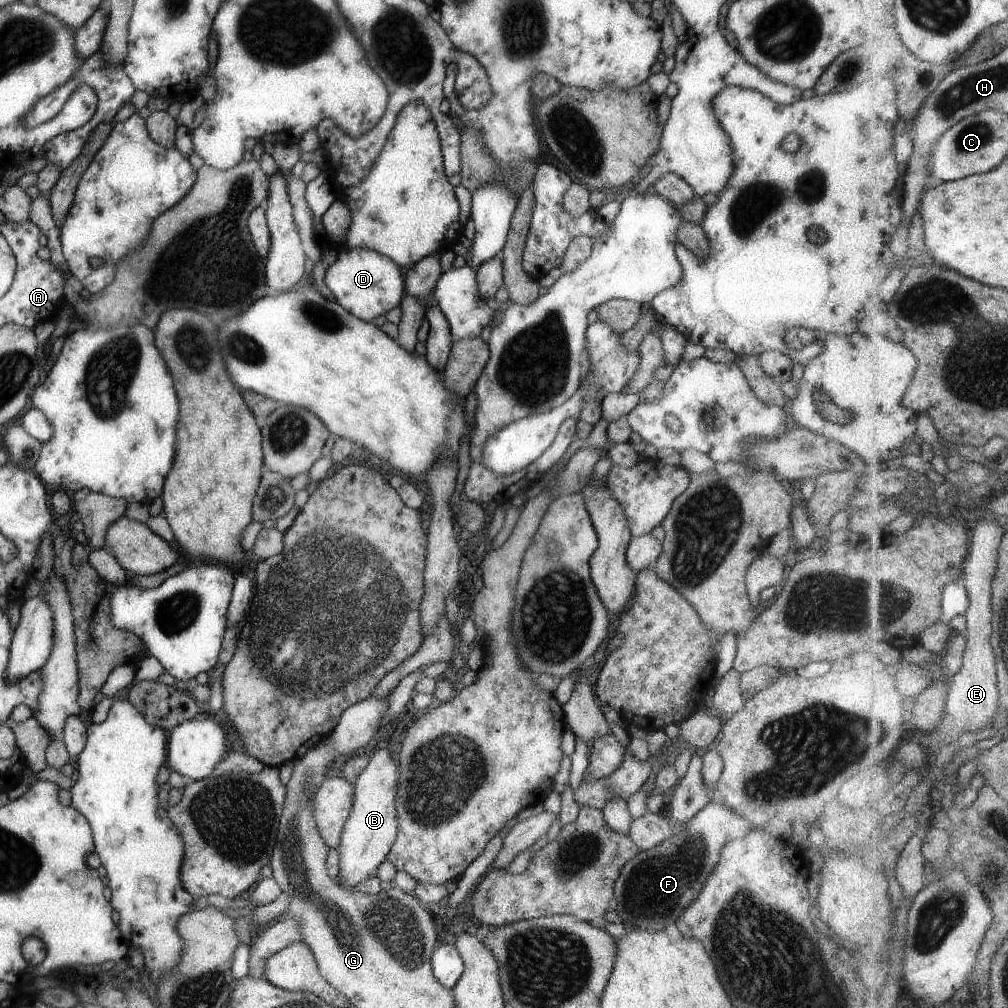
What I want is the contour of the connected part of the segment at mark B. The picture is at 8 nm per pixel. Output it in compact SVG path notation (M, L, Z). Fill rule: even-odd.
M378 749L368 758L366 767L354 780L352 807L344 820L338 852L339 884L353 886L367 877L374 876L375 869L386 859L396 837L395 793L398 783L397 760L393 760L387 749Z

